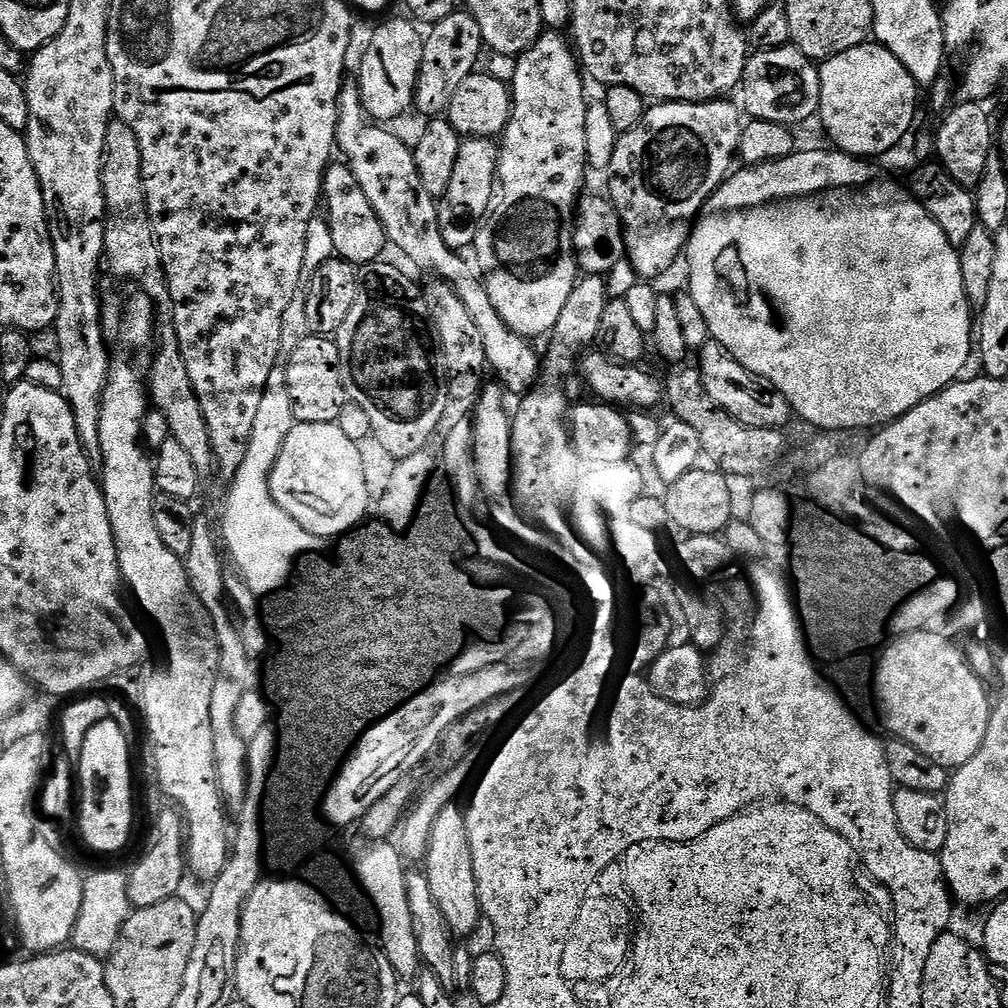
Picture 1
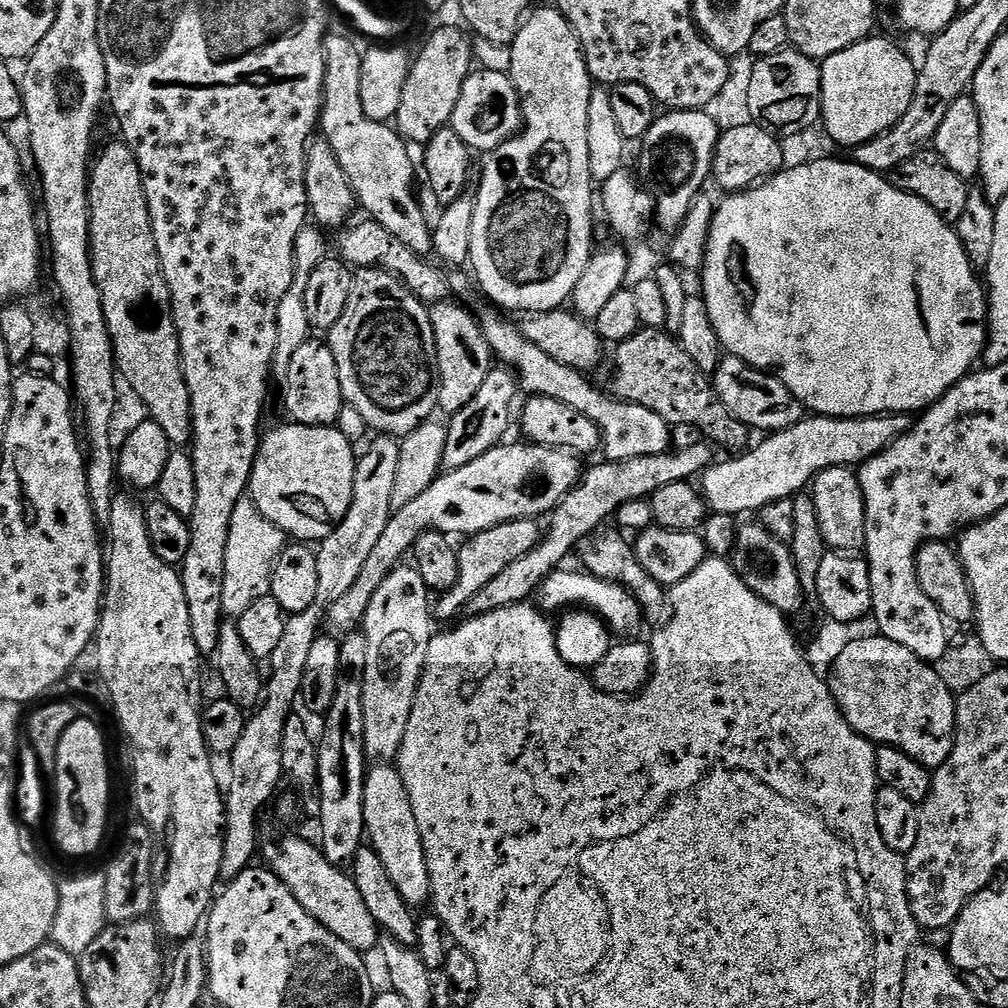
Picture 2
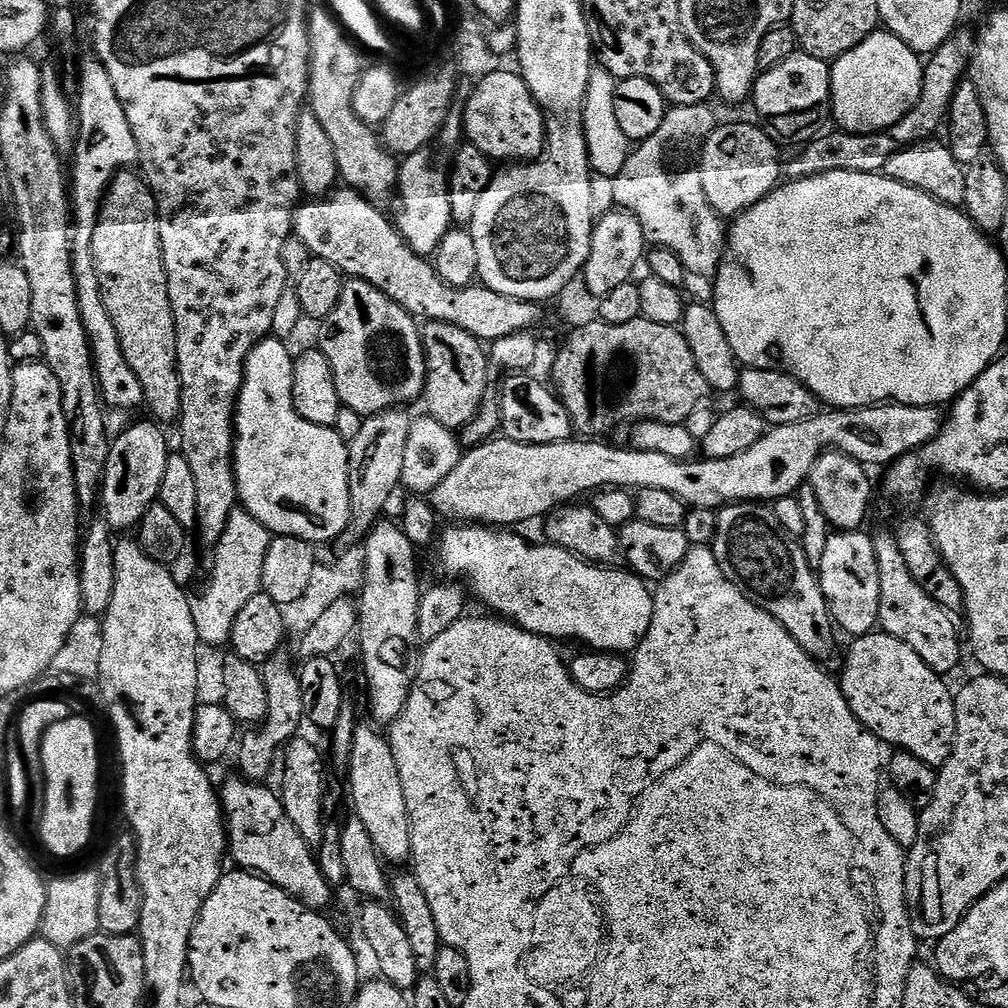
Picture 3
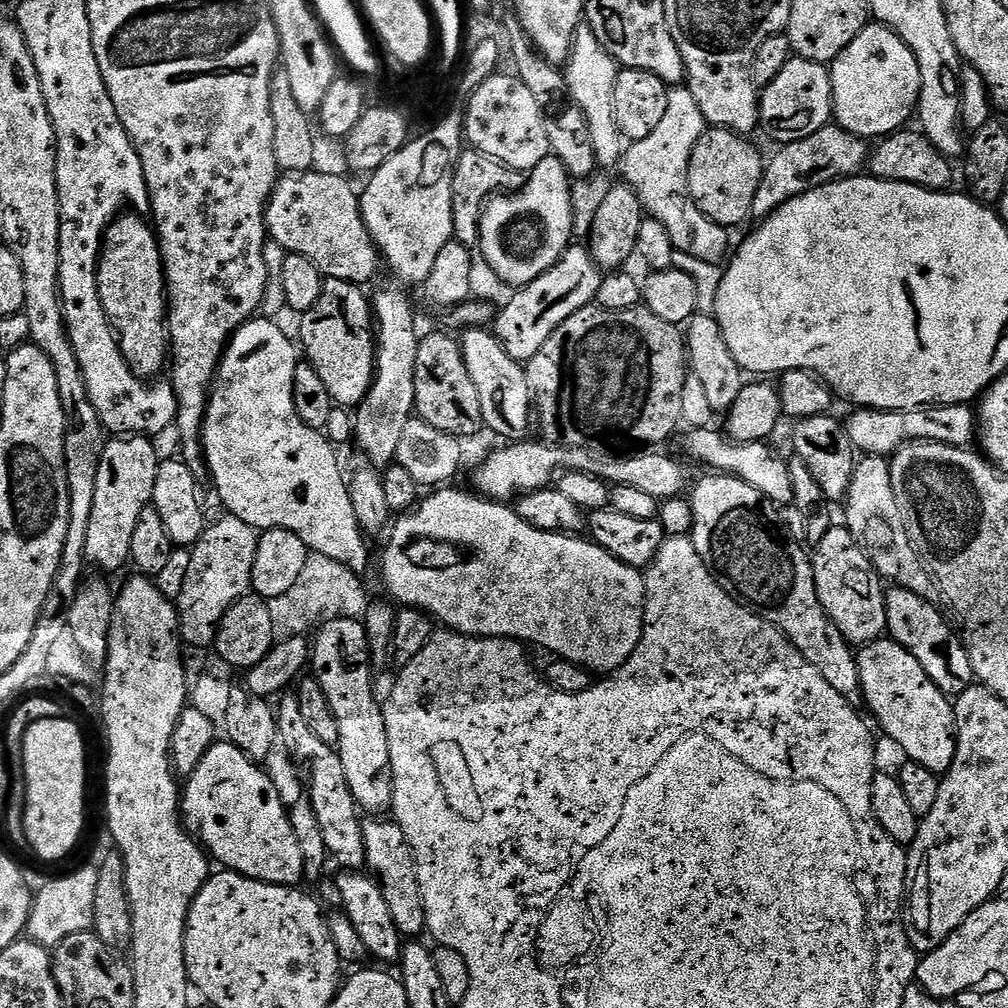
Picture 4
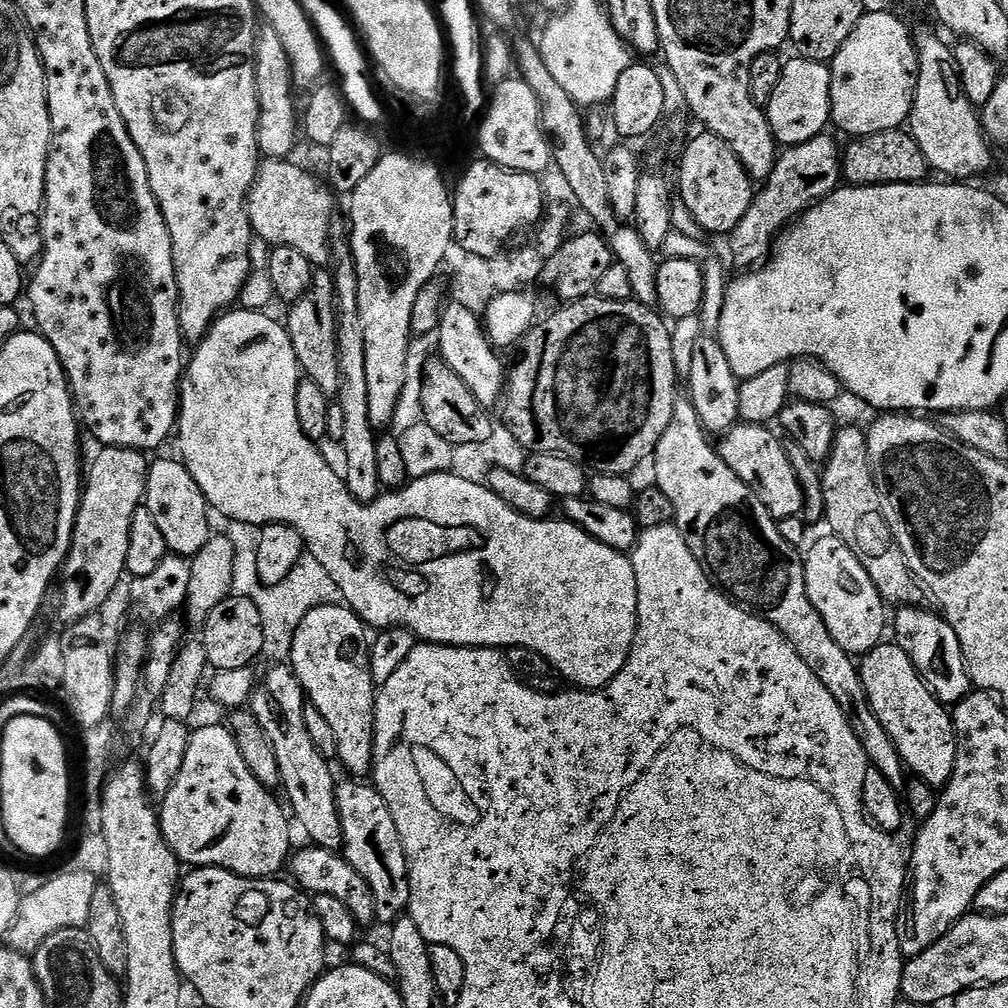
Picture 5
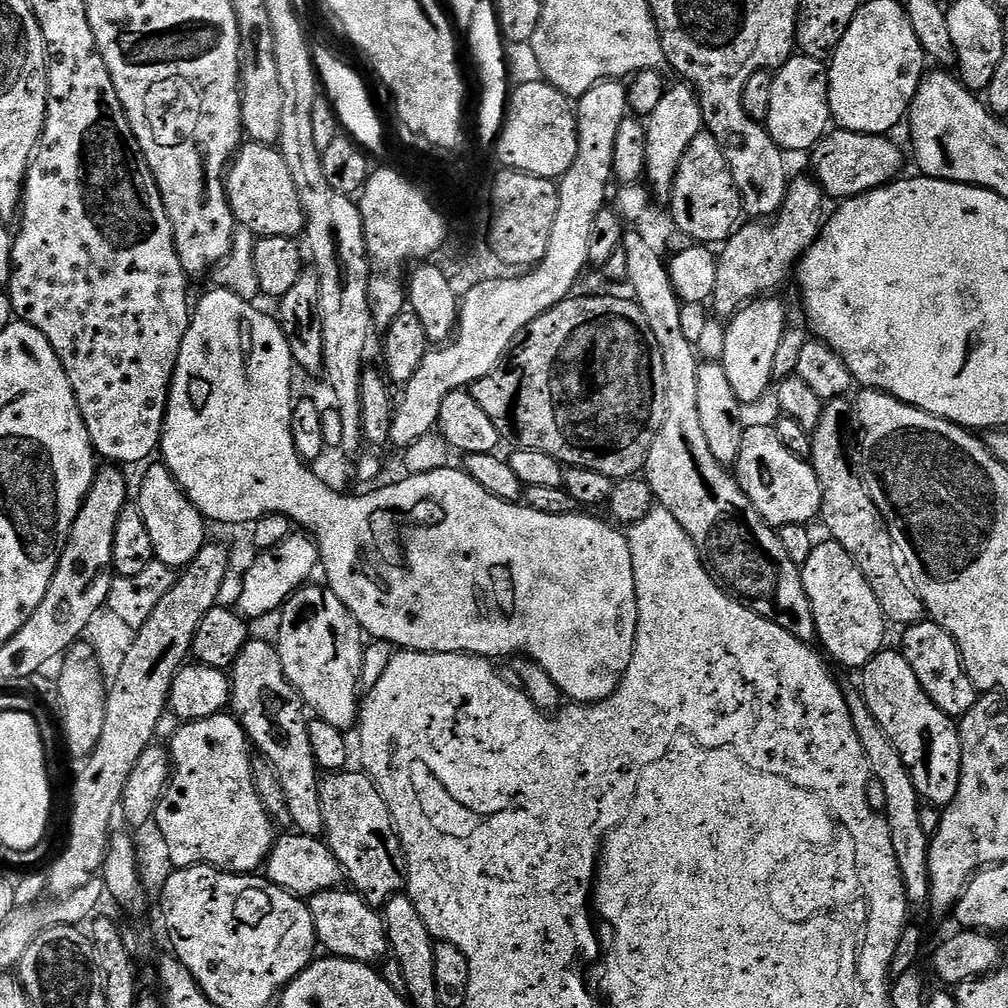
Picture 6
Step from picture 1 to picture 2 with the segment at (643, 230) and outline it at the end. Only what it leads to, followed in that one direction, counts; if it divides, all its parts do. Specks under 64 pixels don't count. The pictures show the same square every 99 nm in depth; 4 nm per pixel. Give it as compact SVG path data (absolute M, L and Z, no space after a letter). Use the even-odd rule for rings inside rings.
M668 110L657 115L654 126L644 136L640 148L638 176L655 197L655 223L669 234L686 220L696 197L705 191L704 183L712 176L712 163L722 129L704 110L681 112Z

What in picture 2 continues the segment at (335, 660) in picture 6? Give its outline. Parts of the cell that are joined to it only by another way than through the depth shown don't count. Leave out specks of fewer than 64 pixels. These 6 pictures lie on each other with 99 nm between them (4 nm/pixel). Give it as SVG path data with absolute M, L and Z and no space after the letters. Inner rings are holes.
M380 762L368 769L368 777L364 779L364 830L367 843L382 858L382 866L386 866L390 882L398 886L398 894L402 894L409 908L416 910L419 904L427 905L432 894L432 883L426 866L422 834L418 830L418 818L414 818L414 806L410 806L410 794L406 790L406 782L400 776L399 767L391 763Z

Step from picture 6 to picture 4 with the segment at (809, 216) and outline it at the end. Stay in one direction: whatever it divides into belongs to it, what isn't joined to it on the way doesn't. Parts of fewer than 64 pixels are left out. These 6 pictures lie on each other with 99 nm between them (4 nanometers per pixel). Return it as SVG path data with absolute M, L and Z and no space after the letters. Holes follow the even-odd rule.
M835 122L822 126L822 130L814 130L810 138L802 138L789 144L781 143L777 148L780 149L772 157L767 157L762 182L758 184L758 194L754 194L752 216L757 221L765 220L771 212L781 208L795 196L806 194L824 184L846 180L849 176L861 175L870 160L869 141L850 134L850 130L841 128Z

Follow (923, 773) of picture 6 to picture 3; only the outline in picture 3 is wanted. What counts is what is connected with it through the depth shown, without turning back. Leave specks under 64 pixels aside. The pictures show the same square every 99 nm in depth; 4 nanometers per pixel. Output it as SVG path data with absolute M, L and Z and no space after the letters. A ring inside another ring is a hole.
M873 630L867 636L858 636L851 641L848 657L844 660L842 678L838 683L843 690L852 712L885 745L896 744L897 749L922 758L922 762L939 766L947 762L956 737L956 702L953 689L944 685L945 677L935 672L912 648L907 640L894 638L883 630Z

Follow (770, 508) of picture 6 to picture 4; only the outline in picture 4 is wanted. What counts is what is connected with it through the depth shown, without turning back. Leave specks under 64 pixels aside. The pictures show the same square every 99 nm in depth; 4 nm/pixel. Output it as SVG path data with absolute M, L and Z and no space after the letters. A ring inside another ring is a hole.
M715 427L693 428L685 431L684 448L702 464L709 464L709 469L720 474L739 476L754 490L762 490L773 504L777 506L788 506L792 504L792 483L790 482L790 470L788 460L780 457L774 449L768 448L767 443L739 444L734 442L723 431L716 432Z

